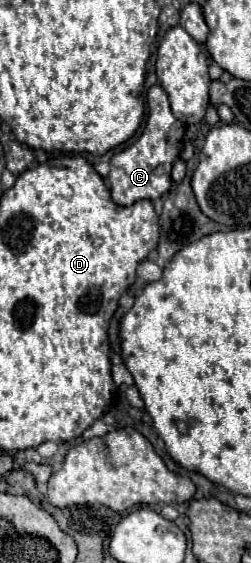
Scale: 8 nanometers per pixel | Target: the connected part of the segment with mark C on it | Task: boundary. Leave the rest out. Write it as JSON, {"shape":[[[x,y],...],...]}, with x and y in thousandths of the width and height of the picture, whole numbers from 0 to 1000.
{"shape":[[[610,151],[586,162],[586,187],[594,187],[594,208],[554,250],[538,250],[522,261],[442,279],[434,329],[442,329],[442,350],[466,364],[530,364],[538,357],[562,353],[618,357],[689,332],[681,297],[713,282],[737,222],[681,201],[665,165],[649,162],[641,151]]]}

